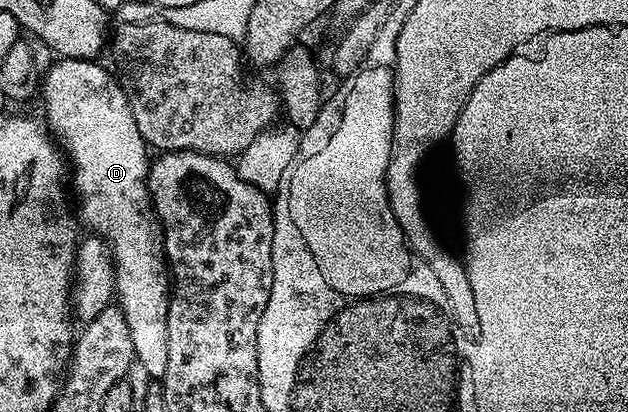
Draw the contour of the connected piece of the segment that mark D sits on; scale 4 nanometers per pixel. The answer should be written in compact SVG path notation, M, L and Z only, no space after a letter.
M63 58L60 63L48 70L46 67L42 75L42 117L66 161L75 165L80 220L93 233L100 234L95 236L109 247L115 280L113 294L125 316L135 357L146 367L151 379L161 380L165 368L169 368L169 267L165 261L162 225L149 209L149 146L137 130L129 100L110 69L77 58Z

